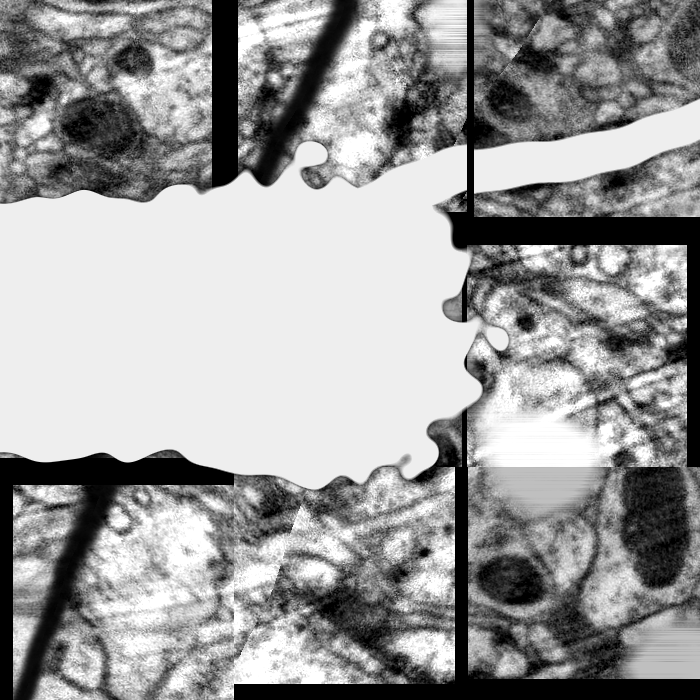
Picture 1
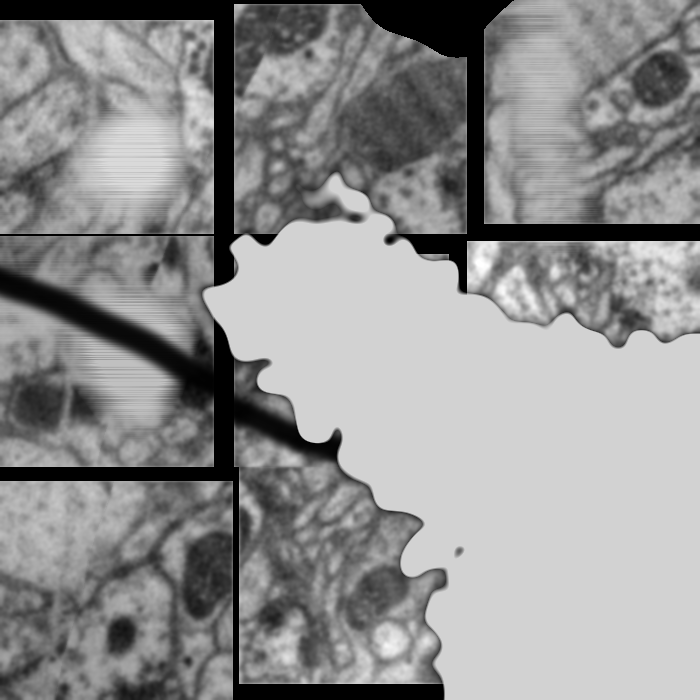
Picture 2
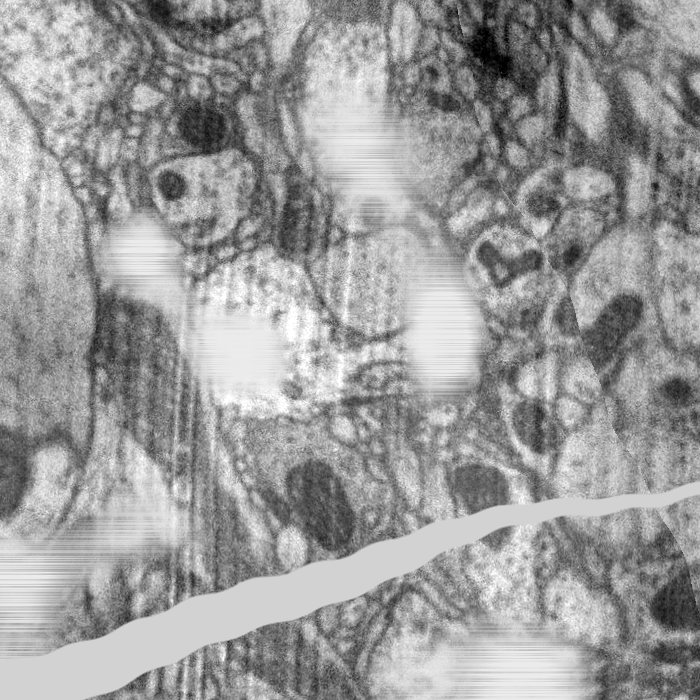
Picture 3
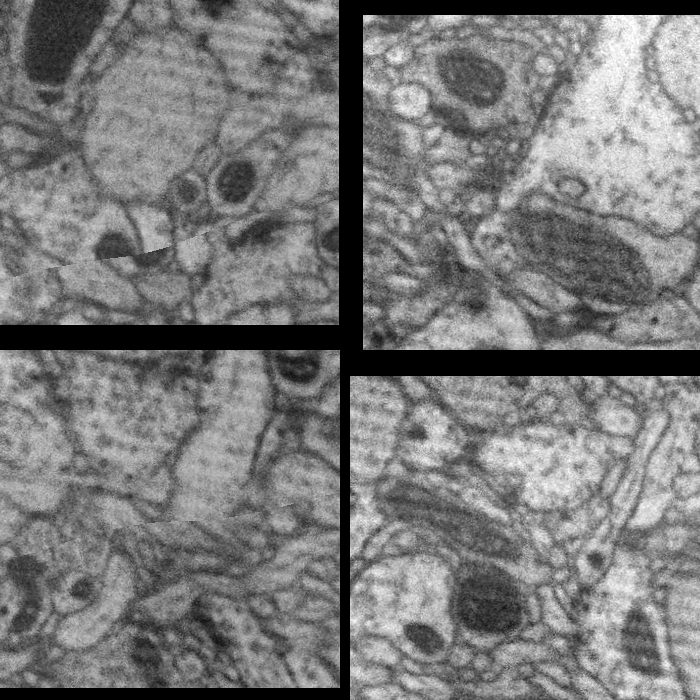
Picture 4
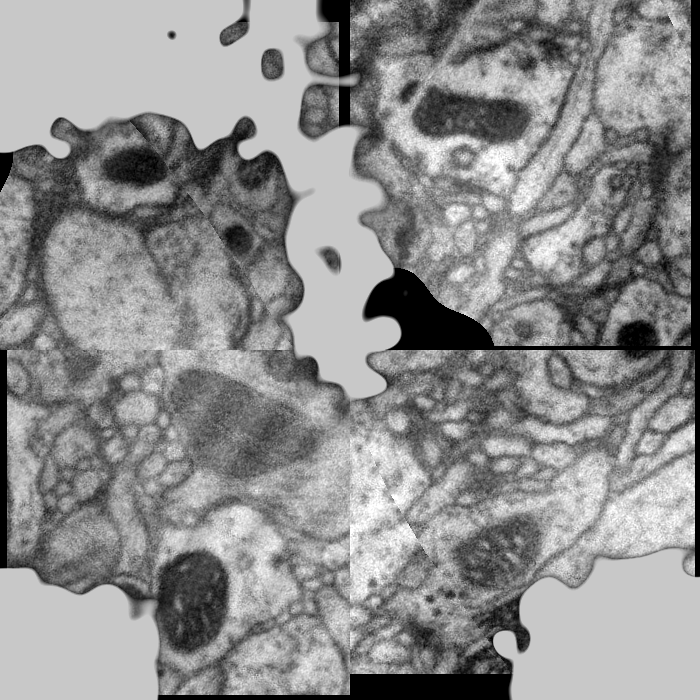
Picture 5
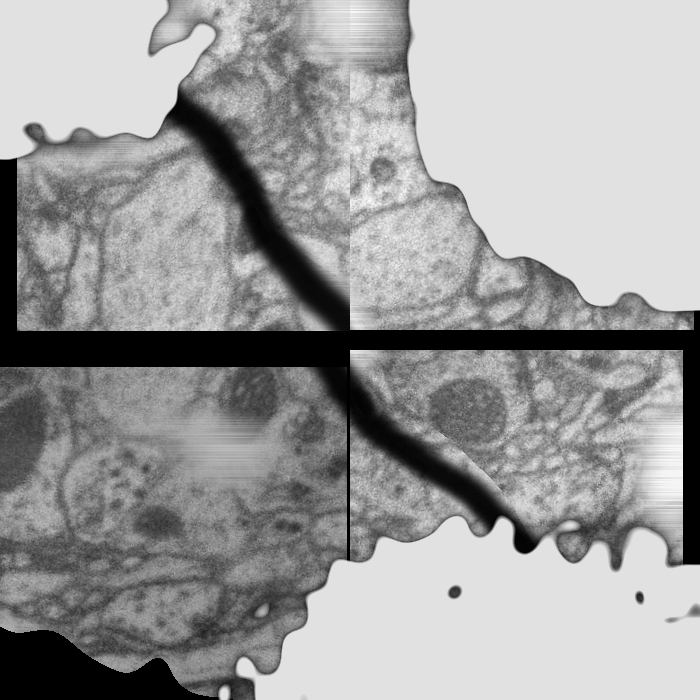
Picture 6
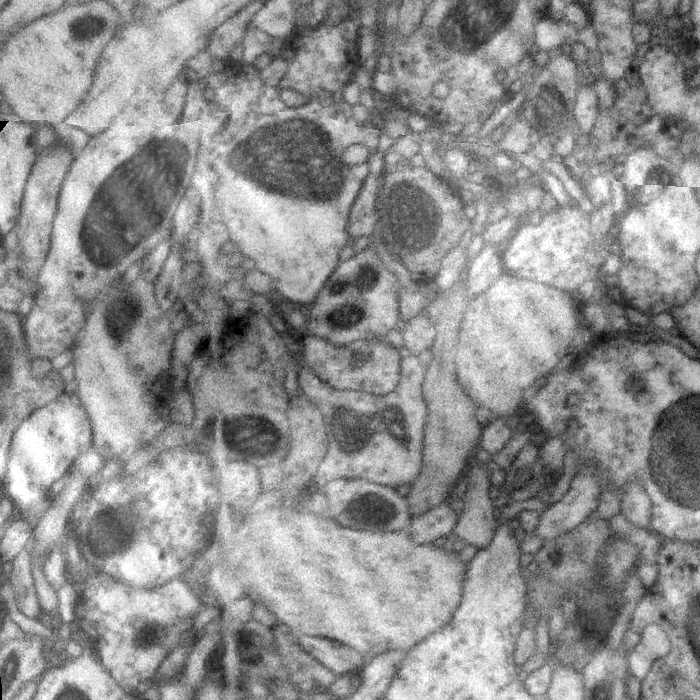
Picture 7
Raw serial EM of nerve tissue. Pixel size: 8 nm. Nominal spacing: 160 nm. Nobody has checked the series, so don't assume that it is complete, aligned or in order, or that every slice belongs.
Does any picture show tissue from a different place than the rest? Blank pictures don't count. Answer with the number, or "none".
none

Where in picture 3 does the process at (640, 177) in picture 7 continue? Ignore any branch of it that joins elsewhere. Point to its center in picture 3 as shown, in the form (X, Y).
(200, 196)

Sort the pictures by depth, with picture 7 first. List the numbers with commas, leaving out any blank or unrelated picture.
7, 6, 1, 4, 3, 2, 5

